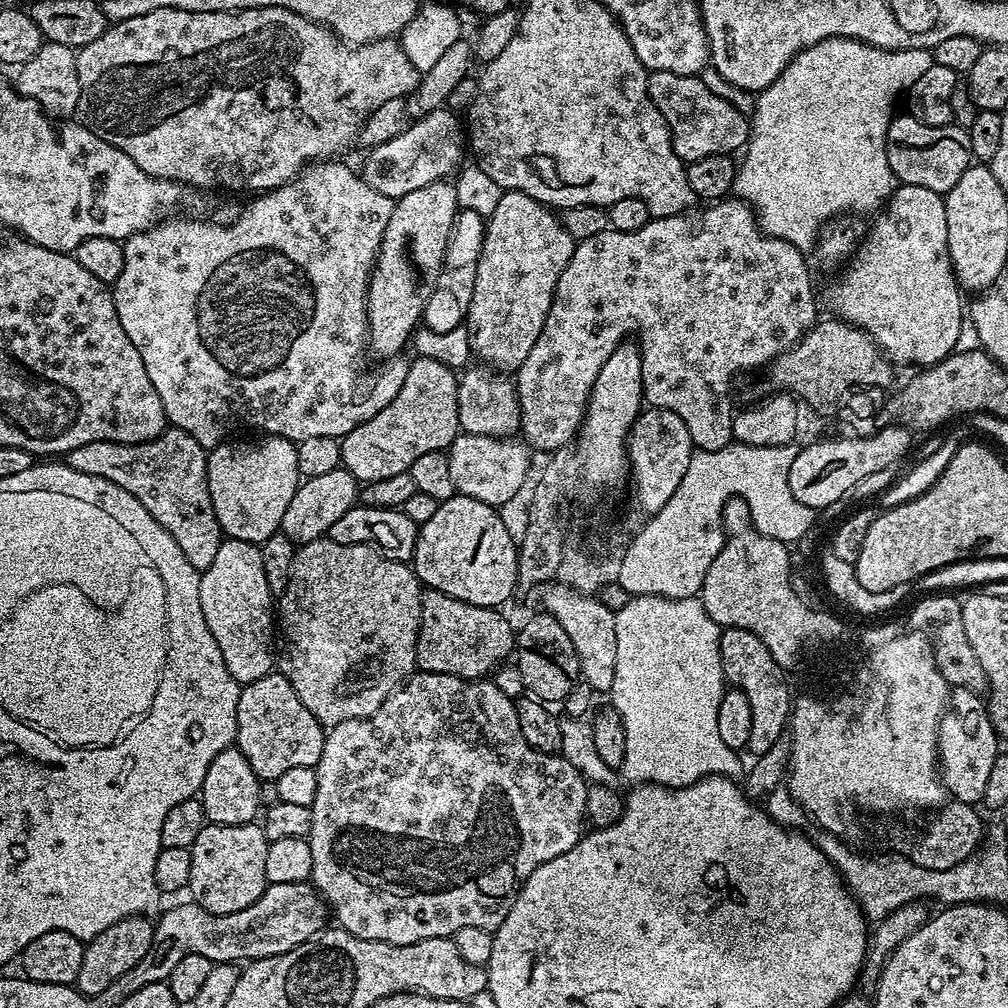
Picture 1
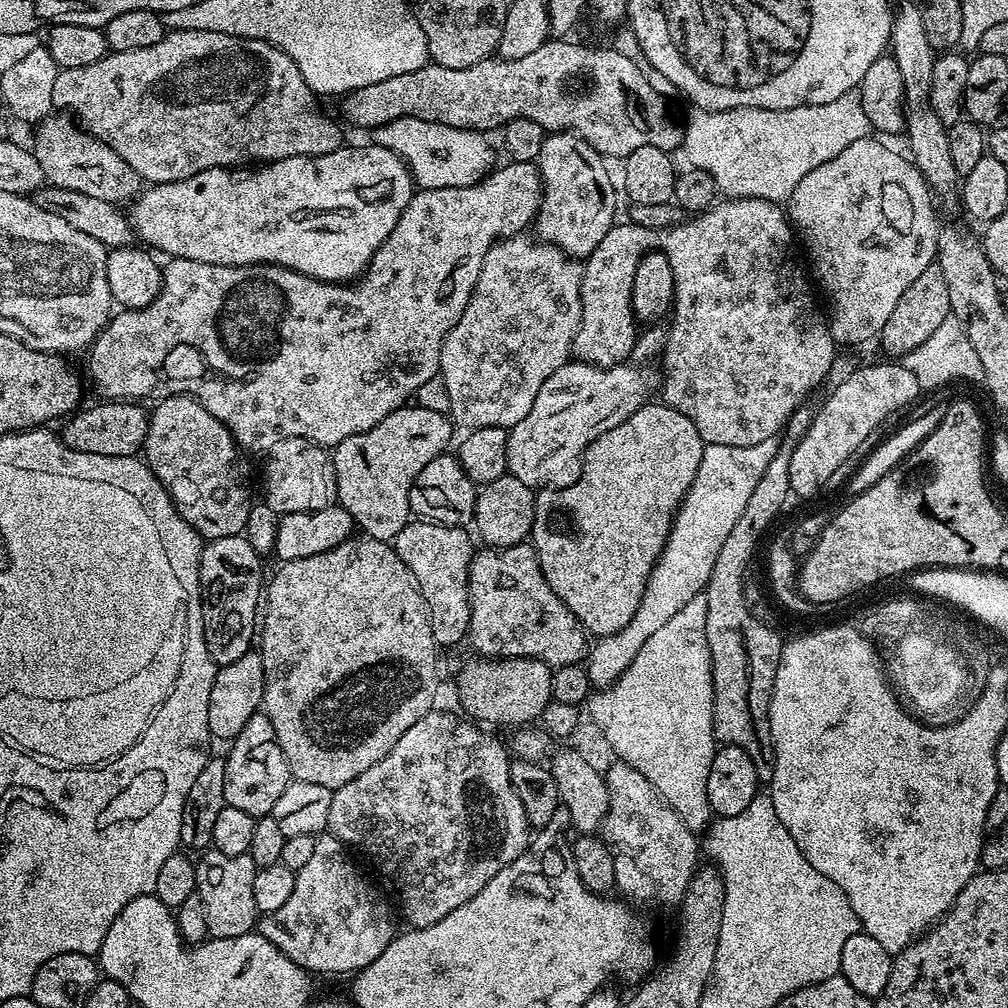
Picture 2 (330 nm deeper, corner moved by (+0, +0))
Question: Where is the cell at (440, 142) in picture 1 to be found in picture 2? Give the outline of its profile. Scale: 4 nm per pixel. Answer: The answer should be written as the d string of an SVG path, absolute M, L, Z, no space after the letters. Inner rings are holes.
M372 142L365 148L347 148L341 146L333 150L330 154L321 156L291 156L265 163L263 166L237 166L235 168L207 168L190 178L182 178L178 182L169 184L154 184L145 187L131 201L132 212L130 219L132 221L132 230L137 237L145 240L143 243L149 249L157 250L161 248L165 252L165 257L175 258L177 260L193 260L194 262L210 262L211 264L225 264L234 266L235 264L281 264L287 268L293 268L306 274L314 276L318 280L329 282L351 282L368 267L372 261L372 256L386 242L390 230L398 222L402 210L410 202L414 195L414 181L411 172L408 171L407 164L404 163L404 157L397 152L392 152L384 148L379 142Z

